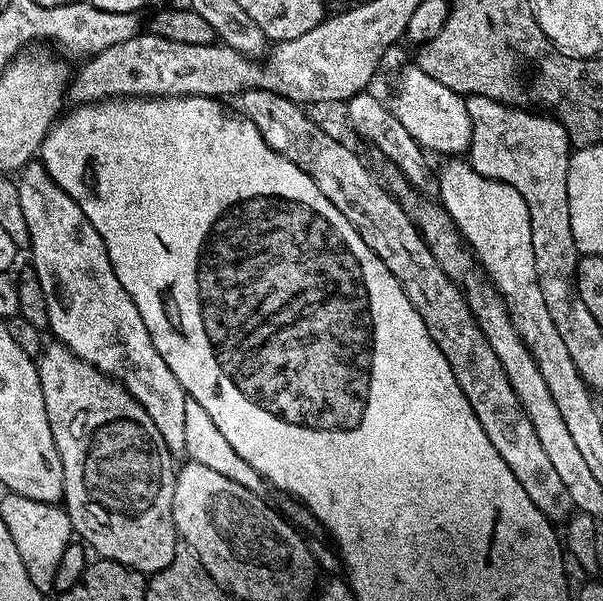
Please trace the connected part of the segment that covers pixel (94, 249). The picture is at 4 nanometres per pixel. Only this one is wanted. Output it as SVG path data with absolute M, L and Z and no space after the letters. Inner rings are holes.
M43 163L26 164L18 172L16 188L32 242L30 265L38 273L38 281L42 281L42 293L46 293L46 309L50 313L47 330L56 334L55 342L65 343L82 361L117 379L150 413L150 421L158 425L158 433L162 433L172 456L183 456L188 396L178 377L170 373L170 365L162 361L162 353L154 349L146 321L142 321L142 313L138 313L130 293L122 289L98 229L90 225L86 213L46 173Z

